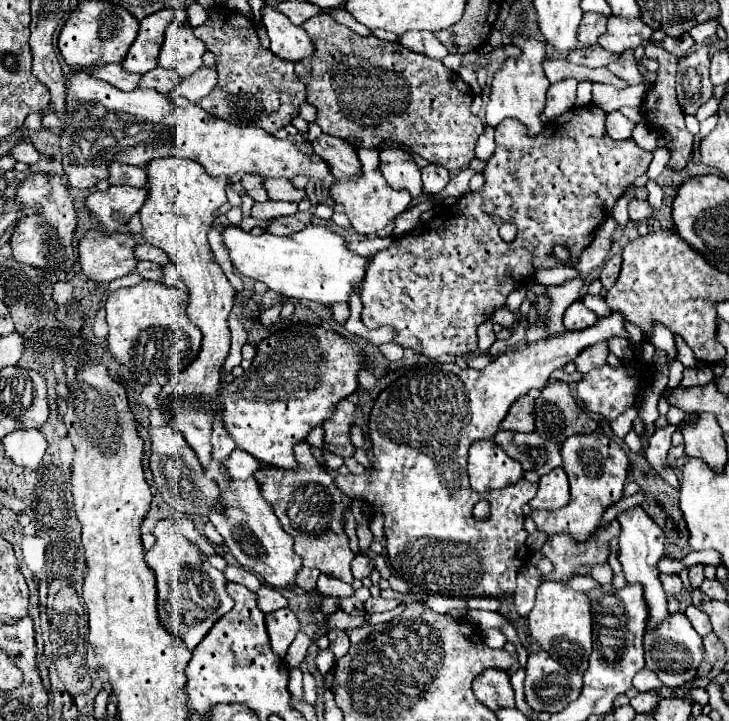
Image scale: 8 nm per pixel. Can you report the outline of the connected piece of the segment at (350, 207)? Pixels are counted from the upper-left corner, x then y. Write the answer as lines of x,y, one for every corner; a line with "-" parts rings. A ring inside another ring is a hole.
360,148
358,158
360,158
360,164
362,164
362,174
356,176
356,178
340,178
340,180
332,182
330,196
334,198
336,204
344,206
344,214
348,216
352,228
358,234
368,236
368,234
376,234
376,232
384,230
398,214
408,210
412,196
408,194
408,190
394,190
394,188
388,186
388,182
380,174
380,168
378,168
380,162
378,162
376,150

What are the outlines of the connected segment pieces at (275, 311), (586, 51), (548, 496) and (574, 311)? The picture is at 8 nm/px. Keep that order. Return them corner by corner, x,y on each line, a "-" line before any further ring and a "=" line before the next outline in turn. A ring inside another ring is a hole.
276,304
276,306
272,306
272,308
268,308
266,312
262,312
260,316
258,316
258,320
260,320
260,324
262,326
274,326
274,324
278,324
280,322
280,310
282,310
282,304
=
580,46
580,48
574,48
570,54
568,54
568,60
574,62
574,64
584,64
584,66
590,66
590,68
600,68
600,66
608,66
610,62
618,60
620,54
612,54
608,50
604,50
602,46
=
556,468
550,474
540,476
536,484
538,484
538,494
530,500
532,510
556,510
568,504
570,488
564,468
=
580,300
574,302
574,304
570,304
568,310
566,310
566,314
564,314
564,326
570,332
594,326
596,320
598,320
598,316
592,310
588,310

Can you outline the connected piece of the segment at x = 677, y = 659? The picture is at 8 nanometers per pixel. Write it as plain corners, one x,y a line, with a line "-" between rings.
680,610
674,614
668,614
668,618
664,618
664,622
660,622
660,626
656,626
656,630
652,630
652,634
644,636
644,652
646,652
646,666
652,672
656,672
660,682
668,688
694,680
696,668
704,654
702,638
692,628
686,614

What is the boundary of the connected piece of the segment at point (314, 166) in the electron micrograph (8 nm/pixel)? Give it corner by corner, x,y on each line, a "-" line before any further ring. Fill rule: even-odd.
70,72
70,80
66,84
66,112
64,112
64,132
62,132
62,164
64,172
76,188
88,188
108,178
108,164
122,152
122,162
132,166
146,166
150,160
164,156
182,156
192,158
204,166
210,176
232,176
232,174
260,174
260,176
284,176
294,178
298,174
314,180
322,180
328,176
330,168
316,154
300,152
290,140
278,140
272,134
256,128
256,126
236,126
218,118
212,118
198,104
192,104
184,98
172,100
166,94
156,90
136,88
132,92
118,90
108,82
102,82
90,74

